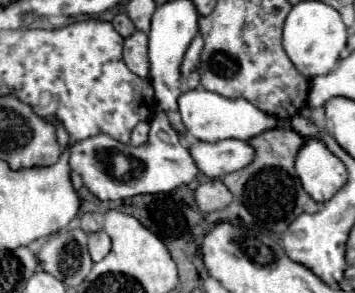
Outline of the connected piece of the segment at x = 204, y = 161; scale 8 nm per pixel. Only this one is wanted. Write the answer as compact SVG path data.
M243 140L195 142L189 146L197 168L209 178L223 178L229 172L245 168L253 160L253 148Z

